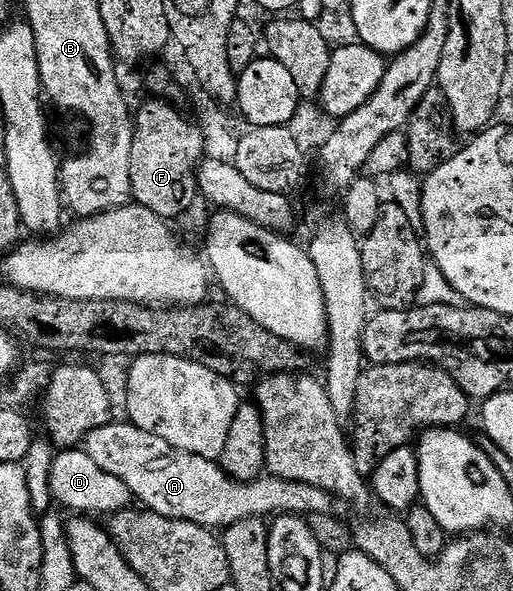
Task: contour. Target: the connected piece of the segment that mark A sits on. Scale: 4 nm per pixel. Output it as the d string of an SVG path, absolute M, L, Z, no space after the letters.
M110 422L103 428L96 429L88 434L84 444L84 450L95 461L101 470L119 478L129 488L134 499L141 503L146 509L155 512L159 516L167 516L183 522L195 523L212 530L228 528L243 519L271 518L295 514L298 516L310 516L317 513L332 513L337 505L333 495L325 490L315 488L313 485L299 484L293 481L283 480L270 474L262 475L253 482L239 482L227 476L220 465L214 460L195 456L191 453L183 453L167 440L144 432L143 429L133 423Z

